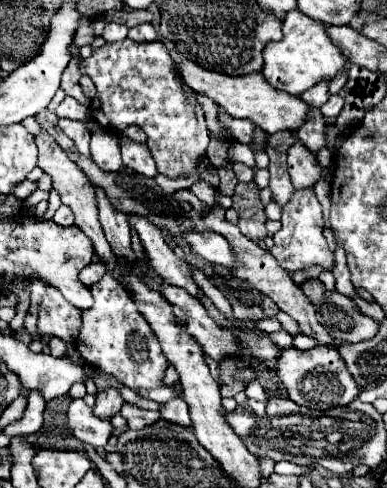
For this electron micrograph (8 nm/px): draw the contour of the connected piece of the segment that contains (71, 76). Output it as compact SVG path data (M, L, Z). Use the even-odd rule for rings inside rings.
M73 58L73 60L69 62L63 78L61 78L61 88L63 88L63 92L65 92L67 96L73 96L73 98L79 100L81 104L89 104L89 100L85 100L83 92L79 90L79 76L81 76L81 72L79 72L79 58Z

